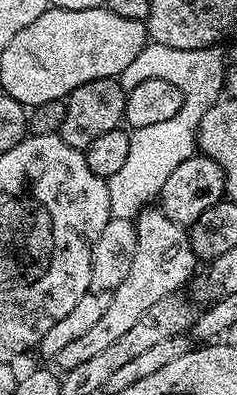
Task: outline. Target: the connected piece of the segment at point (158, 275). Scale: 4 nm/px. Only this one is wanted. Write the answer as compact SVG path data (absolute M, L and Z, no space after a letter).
M148 207L134 220L137 231L137 252L133 255L133 263L129 266L129 275L125 275L125 283L111 290L109 307L101 314L101 320L90 331L83 332L79 338L73 339L53 358L60 370L66 371L93 359L100 351L107 350L112 343L117 343L125 331L130 331L137 324L137 319L153 307L153 303L168 300L195 273L197 259L193 255L193 247L189 243L189 232L184 226L173 223L169 215L165 215L158 207Z

